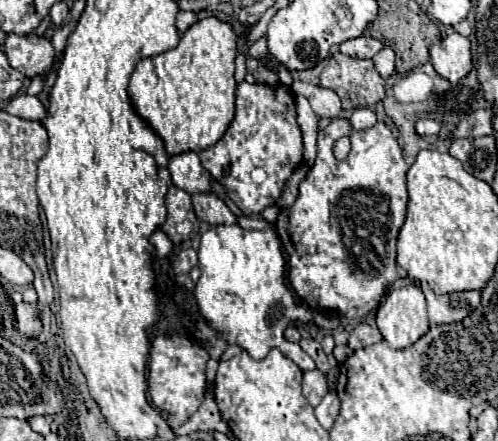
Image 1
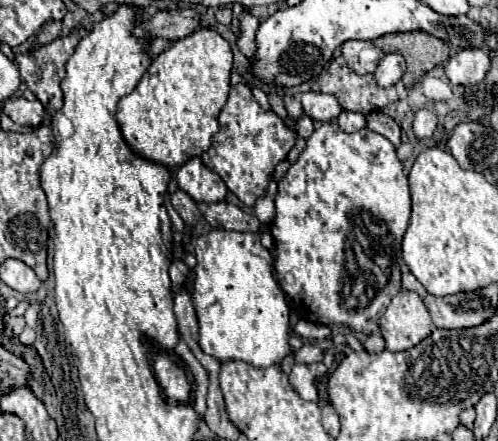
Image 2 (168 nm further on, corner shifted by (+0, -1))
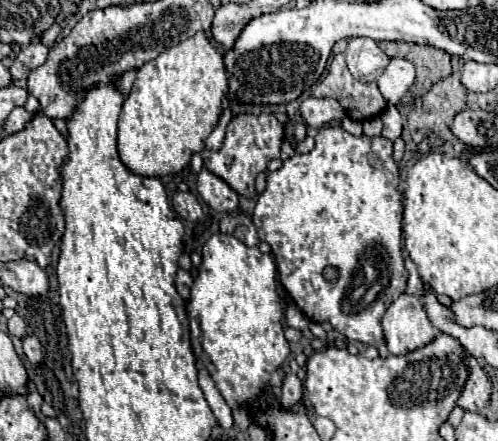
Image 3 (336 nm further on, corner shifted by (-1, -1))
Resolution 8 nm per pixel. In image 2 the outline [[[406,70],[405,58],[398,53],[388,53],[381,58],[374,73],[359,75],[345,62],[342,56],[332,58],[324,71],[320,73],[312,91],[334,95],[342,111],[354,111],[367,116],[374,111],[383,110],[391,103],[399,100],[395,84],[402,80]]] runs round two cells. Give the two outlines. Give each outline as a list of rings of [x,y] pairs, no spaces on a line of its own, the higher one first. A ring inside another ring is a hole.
[[[388,53],[381,58],[374,76],[379,87],[389,88],[402,80],[406,70],[405,58],[398,53]]]
[[[342,56],[332,58],[328,66],[318,76],[312,91],[334,95],[342,111],[354,111],[363,113],[365,116],[374,111],[383,110],[386,105],[396,103],[399,100],[395,86],[389,86],[389,88],[379,87],[374,73],[363,75],[355,73]]]

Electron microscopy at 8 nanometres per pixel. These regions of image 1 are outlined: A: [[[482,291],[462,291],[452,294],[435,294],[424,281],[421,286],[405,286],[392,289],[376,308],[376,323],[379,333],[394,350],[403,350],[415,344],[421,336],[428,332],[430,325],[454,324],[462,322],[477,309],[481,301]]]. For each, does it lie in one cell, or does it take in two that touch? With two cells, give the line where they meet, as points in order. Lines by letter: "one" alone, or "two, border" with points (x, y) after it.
A: two, border (420, 287), (425, 299), (427, 318), (430, 324)

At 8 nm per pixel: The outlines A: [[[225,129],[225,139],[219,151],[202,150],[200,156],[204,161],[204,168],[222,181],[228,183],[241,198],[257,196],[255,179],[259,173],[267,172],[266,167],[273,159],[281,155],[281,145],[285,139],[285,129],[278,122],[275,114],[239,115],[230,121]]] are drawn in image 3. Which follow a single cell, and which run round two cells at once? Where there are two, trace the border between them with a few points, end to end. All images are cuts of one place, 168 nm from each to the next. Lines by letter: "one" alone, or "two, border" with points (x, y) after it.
A: one

